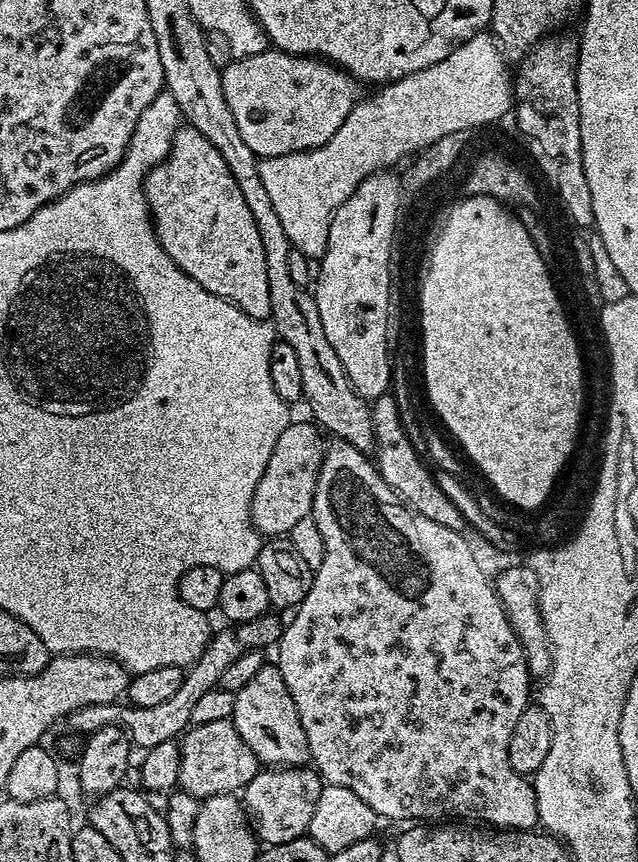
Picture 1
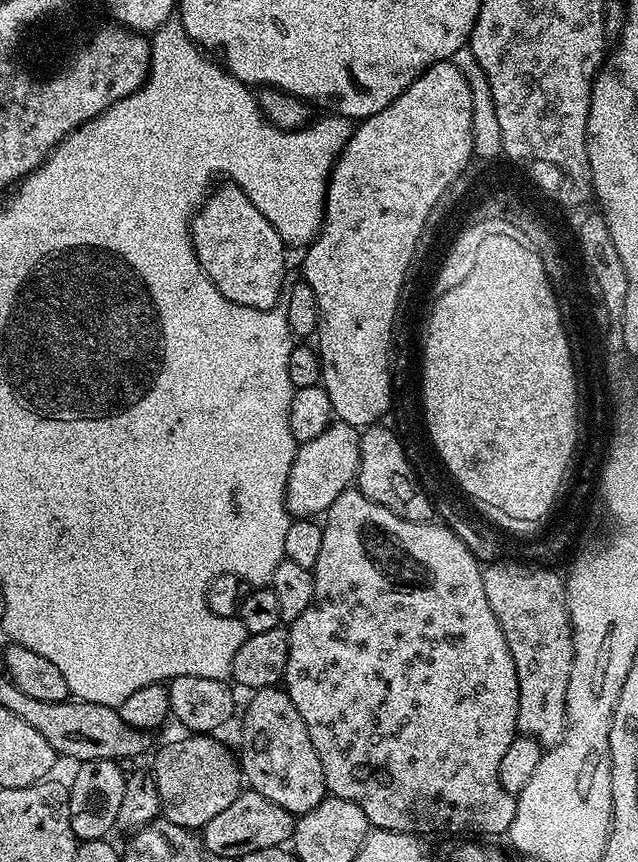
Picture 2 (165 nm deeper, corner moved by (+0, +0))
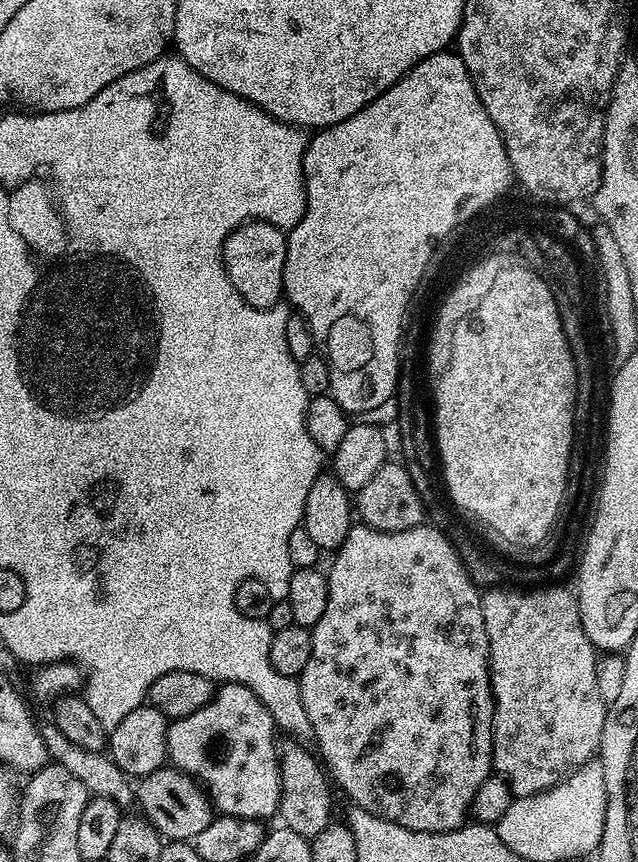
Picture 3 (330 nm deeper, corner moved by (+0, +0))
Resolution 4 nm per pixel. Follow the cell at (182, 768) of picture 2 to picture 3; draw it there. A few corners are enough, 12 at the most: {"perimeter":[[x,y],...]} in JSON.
{"perimeter":[[175,766],[139,777],[136,804],[161,837],[192,842],[214,819]]}

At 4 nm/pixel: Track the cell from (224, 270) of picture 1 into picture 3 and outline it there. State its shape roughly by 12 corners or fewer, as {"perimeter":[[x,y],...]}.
{"perimeter":[[249,220],[224,243],[226,274],[250,306],[284,296],[288,237]]}

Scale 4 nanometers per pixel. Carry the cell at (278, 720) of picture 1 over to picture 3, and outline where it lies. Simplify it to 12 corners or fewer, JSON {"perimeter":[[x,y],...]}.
{"perimeter":[[300,742],[279,749],[278,820],[311,838],[333,823],[329,777]]}

